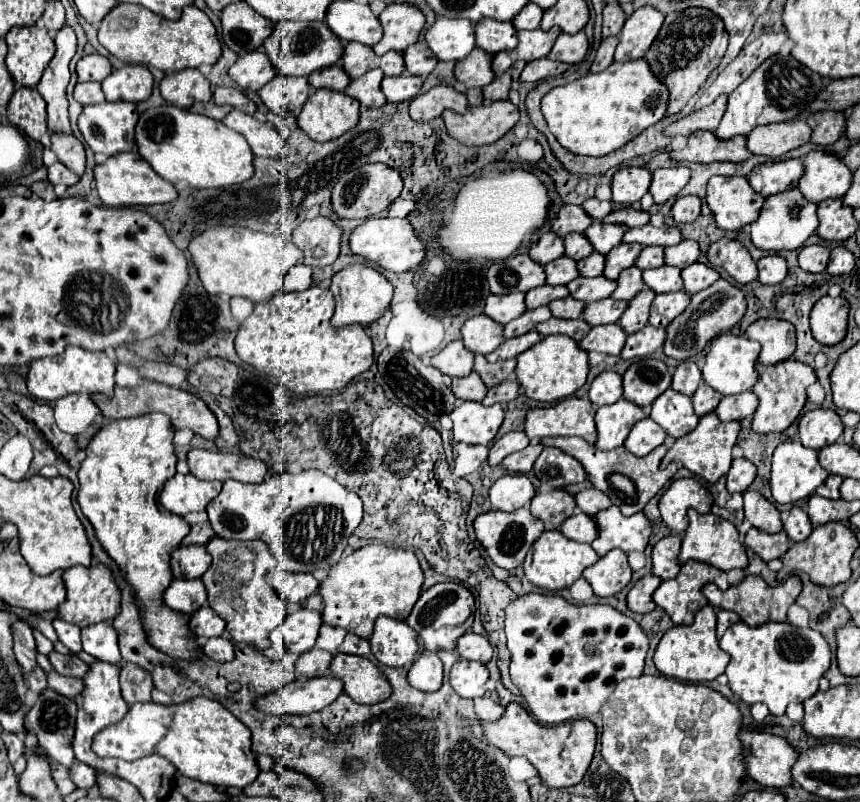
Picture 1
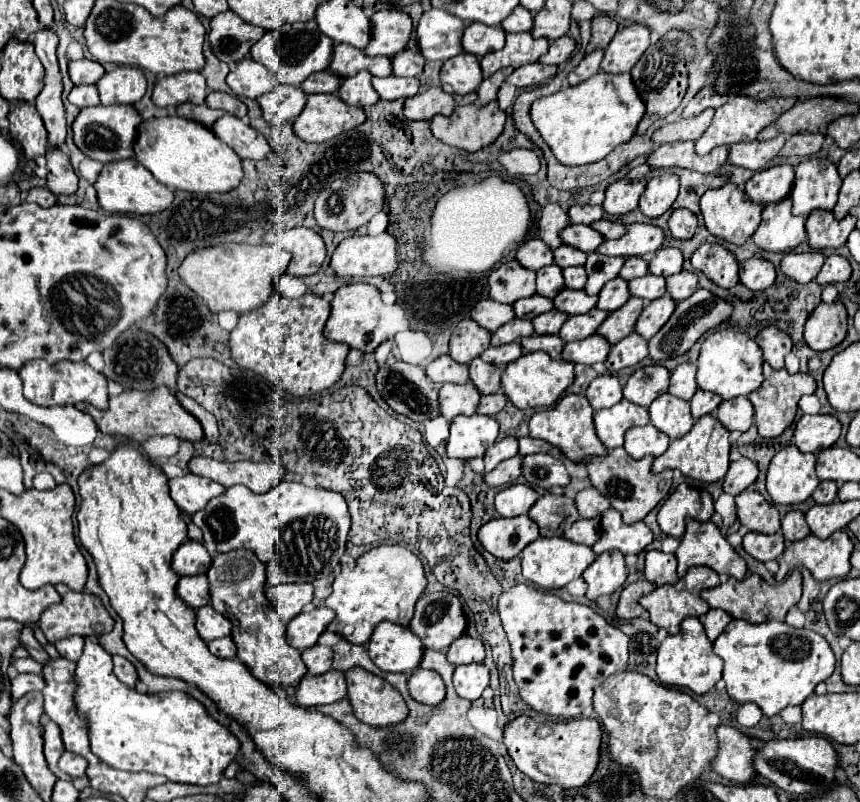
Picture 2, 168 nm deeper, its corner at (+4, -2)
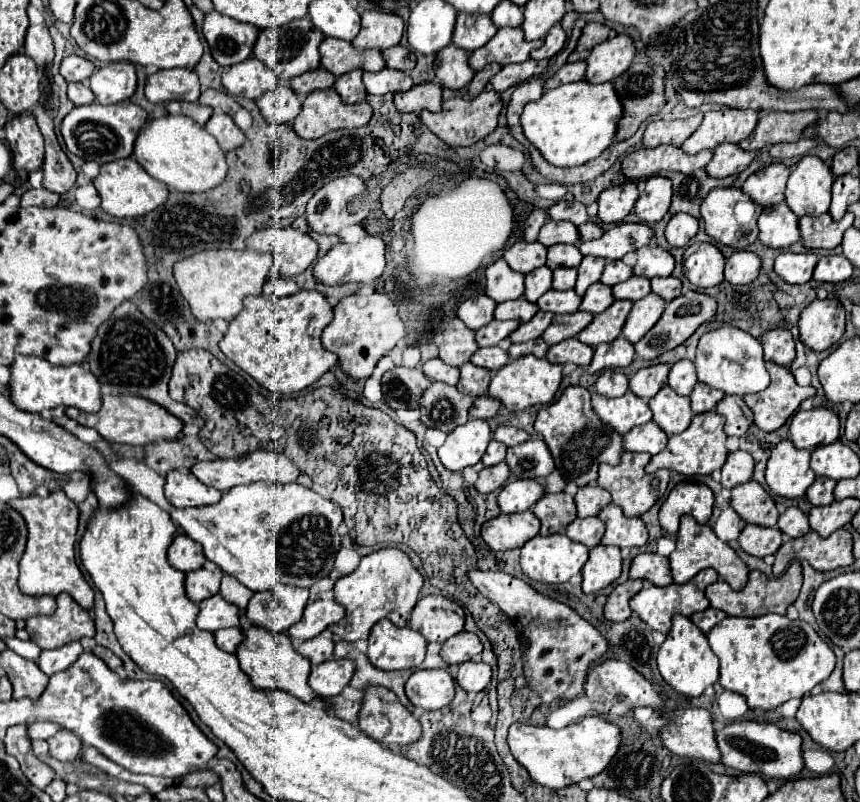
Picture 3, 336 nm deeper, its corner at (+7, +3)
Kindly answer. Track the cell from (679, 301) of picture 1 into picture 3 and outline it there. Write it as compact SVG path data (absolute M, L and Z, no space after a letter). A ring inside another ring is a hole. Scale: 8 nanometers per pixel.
M649 293L645 299L635 301L629 319L625 321L625 327L621 331L621 337L629 339L629 343L637 343L657 323L663 309L665 301L655 293Z

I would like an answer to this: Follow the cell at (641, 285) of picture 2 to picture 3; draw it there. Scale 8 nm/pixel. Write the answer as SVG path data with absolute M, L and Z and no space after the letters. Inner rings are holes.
M629 277L627 281L623 283L617 283L611 287L613 291L613 299L629 299L629 301L639 301L643 299L645 295L651 293L651 285L649 285L649 279L645 277Z

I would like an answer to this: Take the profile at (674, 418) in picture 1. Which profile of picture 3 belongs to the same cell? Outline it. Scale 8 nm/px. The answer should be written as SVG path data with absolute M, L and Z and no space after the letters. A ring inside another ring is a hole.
M665 385L651 401L649 407L653 411L653 421L667 433L675 435L689 427L693 411L691 399L677 395L669 385Z

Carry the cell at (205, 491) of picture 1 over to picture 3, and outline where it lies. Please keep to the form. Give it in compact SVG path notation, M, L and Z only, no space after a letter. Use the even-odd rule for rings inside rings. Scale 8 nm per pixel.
M169 471L165 483L165 497L175 507L203 507L221 499L221 491L203 485L193 473Z

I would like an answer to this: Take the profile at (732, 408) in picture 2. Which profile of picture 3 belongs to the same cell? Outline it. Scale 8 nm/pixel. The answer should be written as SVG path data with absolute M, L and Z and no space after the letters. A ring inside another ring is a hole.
M727 395L721 399L721 403L717 403L715 411L719 415L723 415L727 419L725 423L725 433L731 437L741 437L747 433L747 429L753 423L753 413L751 409L745 405L745 401L739 395Z

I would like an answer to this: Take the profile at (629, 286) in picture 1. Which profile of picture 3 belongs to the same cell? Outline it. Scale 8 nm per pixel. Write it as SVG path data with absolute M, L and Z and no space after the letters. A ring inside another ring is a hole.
M593 283L589 289L587 289L587 293L581 297L581 311L589 311L589 313L593 313L593 315L597 315L597 313L603 313L611 303L613 303L615 299L613 299L613 295L611 295L611 289L607 287L607 285L603 285L603 283Z

